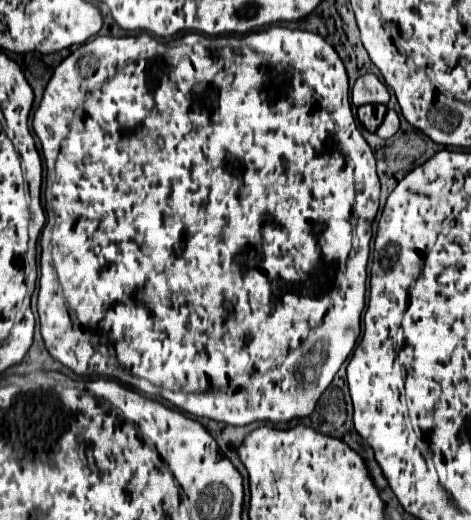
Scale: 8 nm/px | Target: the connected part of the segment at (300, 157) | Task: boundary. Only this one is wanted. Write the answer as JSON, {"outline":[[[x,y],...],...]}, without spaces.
{"outline":[[[271,26],[259,32],[251,32],[241,36],[201,36],[185,34],[181,38],[173,40],[159,40],[147,32],[139,32],[135,36],[95,36],[89,42],[81,44],[77,50],[73,50],[53,72],[49,84],[45,86],[43,98],[39,102],[39,108],[33,114],[33,130],[41,142],[41,148],[45,148],[45,156],[55,152],[55,142],[59,142],[59,152],[55,160],[55,182],[51,186],[51,212],[55,214],[55,224],[43,230],[41,238],[41,278],[39,278],[39,300],[37,310],[41,318],[41,336],[45,342],[47,352],[71,368],[79,376],[105,376],[119,380],[121,384],[127,384],[135,390],[141,390],[149,396],[163,396],[167,402],[171,402],[175,408],[185,410],[193,416],[205,416],[217,422],[225,422],[231,426],[247,426],[251,422],[289,422],[293,418],[305,418],[315,410],[315,404],[319,396],[327,390],[327,386],[333,382],[337,370],[351,354],[357,338],[362,330],[361,314],[365,308],[365,292],[367,289],[369,242],[371,242],[371,224],[379,210],[379,177],[376,170],[376,159],[357,130],[351,102],[349,102],[349,80],[345,66],[333,46],[329,46],[319,34],[305,32],[305,30],[291,30],[283,26]]]}

